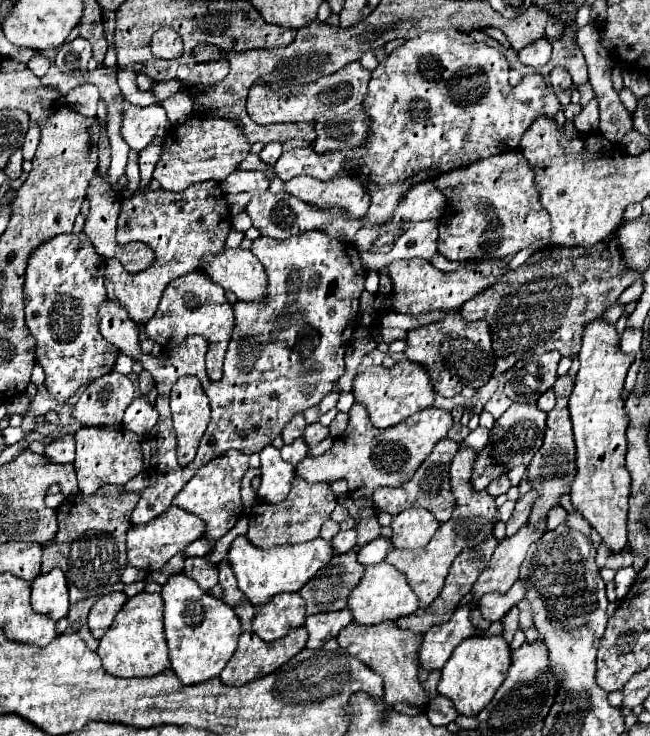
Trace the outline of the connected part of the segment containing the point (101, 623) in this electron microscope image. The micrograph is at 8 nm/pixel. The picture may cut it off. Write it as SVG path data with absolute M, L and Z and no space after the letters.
M111 592L107 596L101 596L93 608L89 610L89 630L95 638L101 638L105 630L111 626L115 614L121 610L125 604L127 596L123 592Z

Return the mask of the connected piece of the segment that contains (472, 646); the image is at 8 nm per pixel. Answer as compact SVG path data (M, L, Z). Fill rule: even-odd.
M471 636L453 650L451 658L443 666L437 692L441 696L451 698L459 714L475 716L491 702L493 694L503 684L509 664L511 664L511 652L503 636Z

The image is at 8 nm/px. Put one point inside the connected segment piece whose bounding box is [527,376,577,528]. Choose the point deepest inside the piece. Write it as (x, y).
(552, 471)

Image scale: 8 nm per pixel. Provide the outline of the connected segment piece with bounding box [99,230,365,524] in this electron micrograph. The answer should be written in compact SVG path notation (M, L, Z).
M307 230L285 240L259 236L253 240L251 252L269 274L269 302L265 302L265 306L249 306L245 302L235 304L235 330L225 354L223 378L219 382L203 382L211 402L211 422L201 438L195 460L185 468L175 462L175 434L171 432L171 414L167 404L171 386L181 376L207 376L205 340L201 336L191 336L179 346L163 350L153 358L151 354L141 352L137 344L139 326L129 320L127 312L119 304L107 300L99 310L99 330L103 338L131 358L141 360L143 368L151 372L159 390L155 402L155 408L159 410L157 424L163 424L161 420L167 422L163 432L159 432L157 426L151 432L151 482L143 490L131 514L133 524L145 524L163 514L171 506L173 496L215 456L221 456L231 448L239 448L245 454L261 452L281 434L281 426L285 426L293 414L319 404L321 398L333 390L333 382L345 370L343 356L353 338L359 316L357 298L365 288L365 270L361 266L359 252L349 254L347 242L331 238L319 230Z

